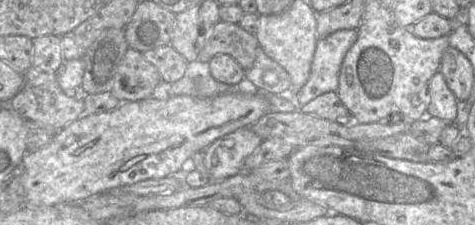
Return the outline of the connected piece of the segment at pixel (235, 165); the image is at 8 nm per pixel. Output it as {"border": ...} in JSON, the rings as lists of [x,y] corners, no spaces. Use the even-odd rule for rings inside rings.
{"border":[[[249,127],[230,132],[204,150],[204,163],[211,181],[222,181],[243,171],[244,160],[260,145],[262,138]]]}

